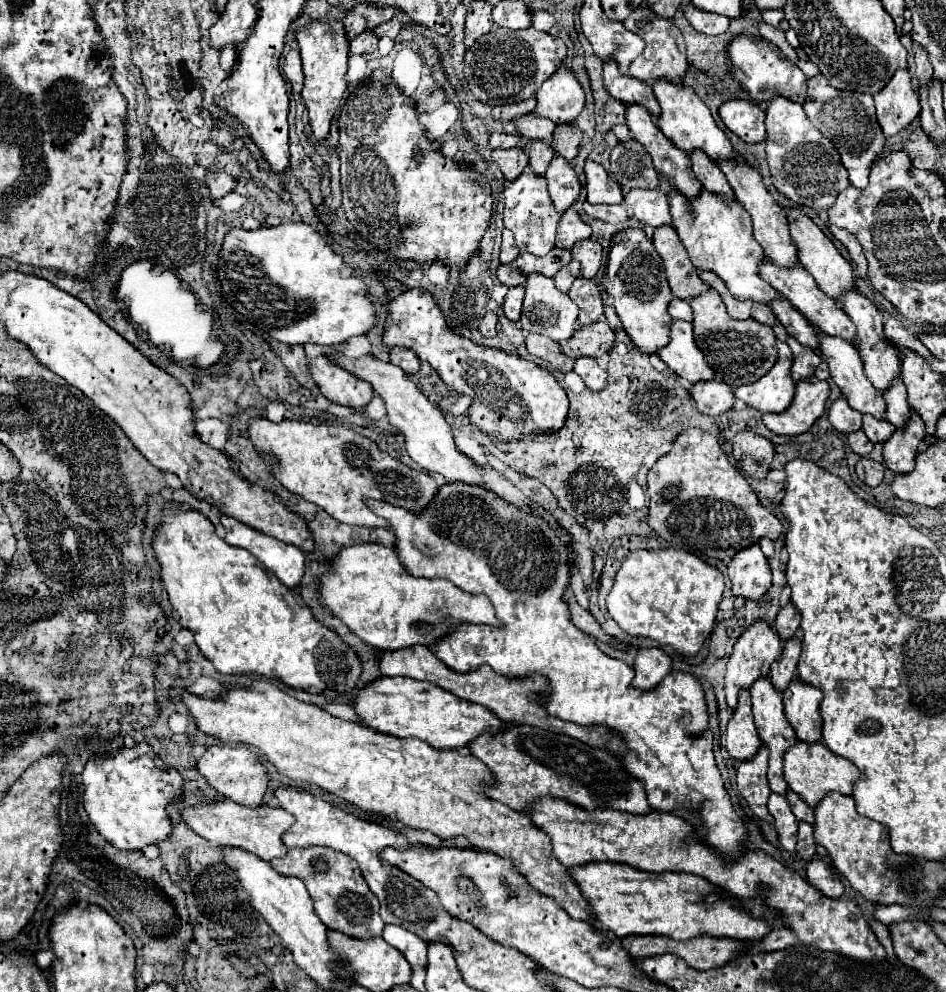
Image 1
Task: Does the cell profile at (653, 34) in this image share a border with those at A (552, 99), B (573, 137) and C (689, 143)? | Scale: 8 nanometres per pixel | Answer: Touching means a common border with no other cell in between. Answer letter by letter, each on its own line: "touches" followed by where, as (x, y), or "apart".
A: apart
B: apart
C: touches (666, 80)

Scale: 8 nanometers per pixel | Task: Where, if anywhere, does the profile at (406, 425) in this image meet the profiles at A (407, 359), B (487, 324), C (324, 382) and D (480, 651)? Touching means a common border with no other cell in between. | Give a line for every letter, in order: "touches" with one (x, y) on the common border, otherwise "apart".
A: touches (401, 368)
B: apart
C: touches (351, 372)
D: touches (469, 485)

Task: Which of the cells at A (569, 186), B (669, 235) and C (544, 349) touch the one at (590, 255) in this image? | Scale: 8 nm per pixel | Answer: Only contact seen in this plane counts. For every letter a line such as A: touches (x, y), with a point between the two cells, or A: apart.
A: apart
B: apart
C: apart

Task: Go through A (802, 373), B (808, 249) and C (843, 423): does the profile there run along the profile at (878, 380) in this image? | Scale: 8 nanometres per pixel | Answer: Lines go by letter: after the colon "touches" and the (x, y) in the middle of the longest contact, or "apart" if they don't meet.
A: apart
B: touches (844, 293)
C: apart

